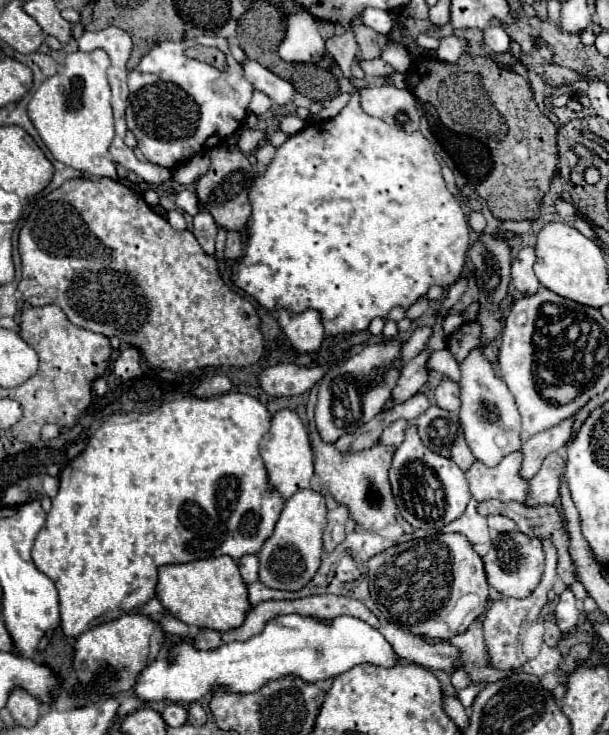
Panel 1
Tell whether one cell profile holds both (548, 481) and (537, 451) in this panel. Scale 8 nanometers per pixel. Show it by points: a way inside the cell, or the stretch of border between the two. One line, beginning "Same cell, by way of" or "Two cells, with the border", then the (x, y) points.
Two cells, with the border (528, 481), (538, 474), (544, 460), (550, 454), (557, 451), (562, 452)

